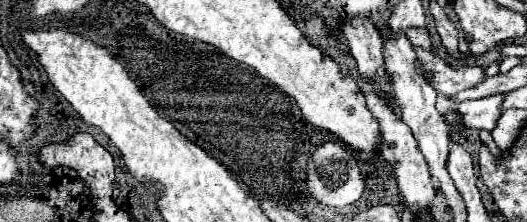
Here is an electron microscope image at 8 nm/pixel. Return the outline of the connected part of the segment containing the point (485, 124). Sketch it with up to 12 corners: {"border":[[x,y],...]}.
{"border":[[505,95],[463,101],[457,113],[465,129],[493,131]]}

